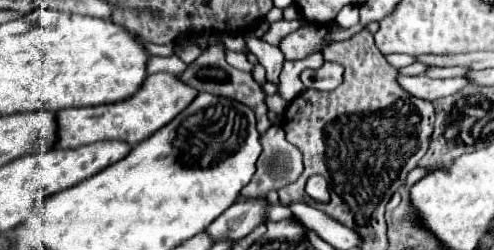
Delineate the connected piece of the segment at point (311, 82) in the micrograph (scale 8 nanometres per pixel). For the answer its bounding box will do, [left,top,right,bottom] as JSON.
[303,62,343,90]

